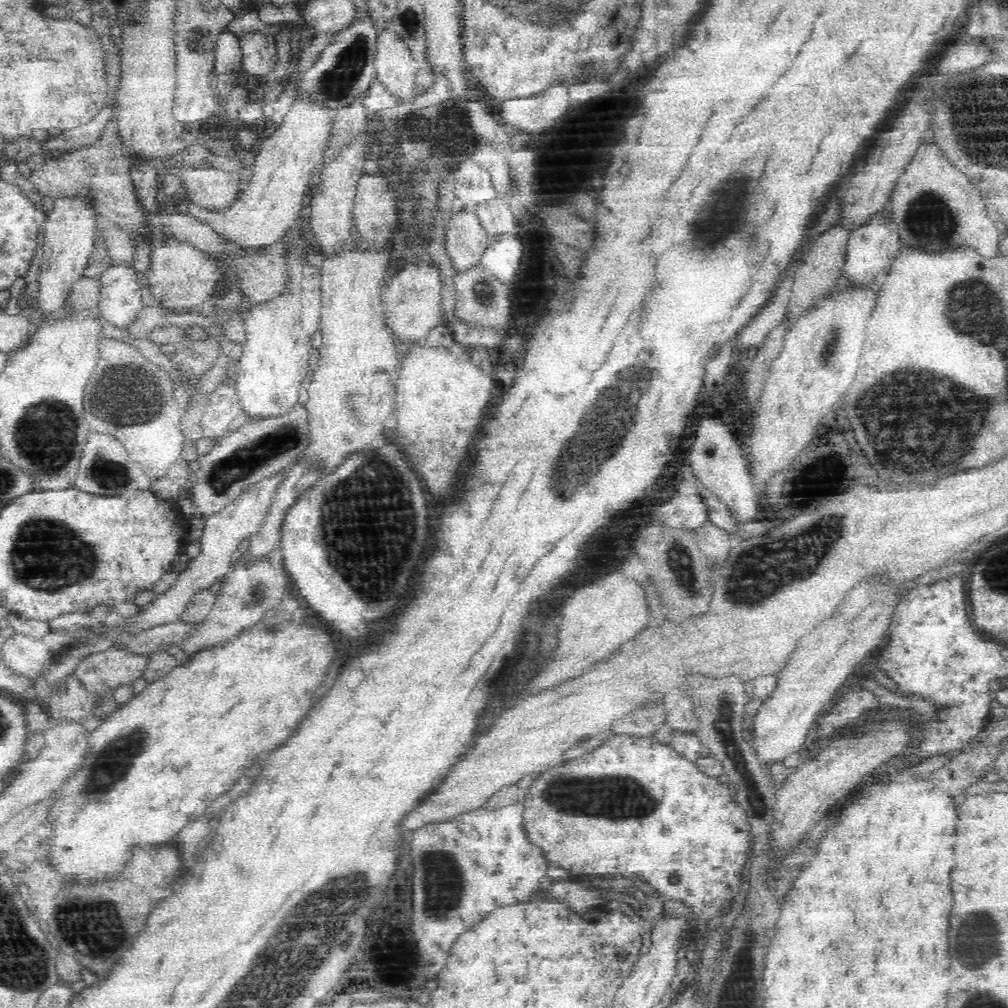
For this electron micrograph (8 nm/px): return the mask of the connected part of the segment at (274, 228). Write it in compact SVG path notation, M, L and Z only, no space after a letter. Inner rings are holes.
M296 95L282 124L260 138L258 154L249 164L252 168L250 182L242 188L238 200L220 213L180 196L179 200L184 199L186 203L186 212L209 224L246 256L252 249L280 242L294 228L308 182L315 180L317 170L324 163L333 128L332 112L332 108L323 106L316 99Z

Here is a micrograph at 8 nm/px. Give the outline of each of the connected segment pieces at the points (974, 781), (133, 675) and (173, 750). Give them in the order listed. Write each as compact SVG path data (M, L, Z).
M980 745L967 749L951 758L942 768L929 773L927 777L949 796L968 794L980 786L996 753L1001 750L1002 745Z
M113 646L102 652L93 652L86 655L76 663L73 674L78 676L80 683L88 691L107 696L120 685L131 685L137 678L144 676L145 670L150 661L151 654L130 654L121 649L121 646Z
M302 615L274 628L258 621L233 639L194 653L184 664L148 683L138 696L111 710L91 732L84 762L62 789L53 792L58 802L54 818L50 818L44 836L29 843L32 849L36 853L48 851L54 867L66 873L68 879L87 883L107 877L100 876L102 872L117 873L114 864L122 860L126 844L168 842L184 824L198 820L216 796L244 776L260 752L270 752L288 740L312 708L314 692L322 686L334 658L336 642L332 634L316 624L302 622Z

